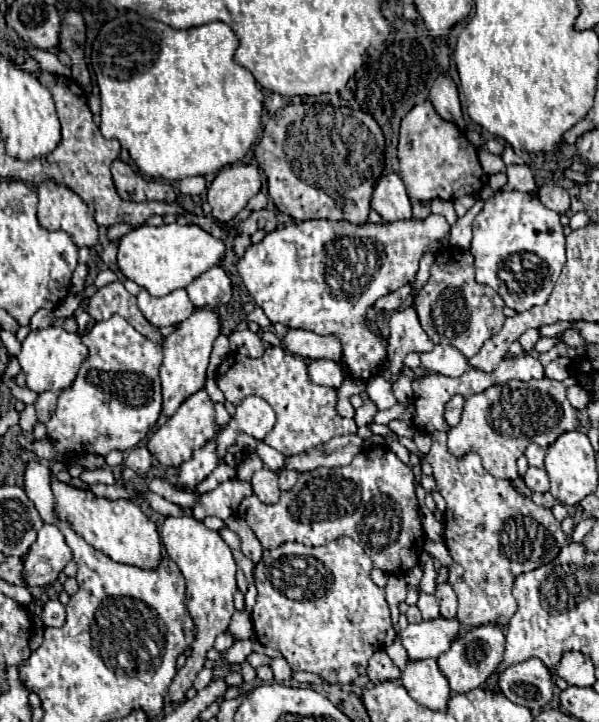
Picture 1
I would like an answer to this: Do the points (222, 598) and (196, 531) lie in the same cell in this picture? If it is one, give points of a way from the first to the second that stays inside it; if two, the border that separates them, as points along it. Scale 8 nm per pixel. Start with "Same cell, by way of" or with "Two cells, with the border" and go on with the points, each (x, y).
Same cell, by way of (219, 595), (202, 586)

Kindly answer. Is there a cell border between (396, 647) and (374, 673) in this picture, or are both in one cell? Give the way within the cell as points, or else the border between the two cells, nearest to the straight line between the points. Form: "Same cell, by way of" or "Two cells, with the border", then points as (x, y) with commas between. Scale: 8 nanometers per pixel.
Two cells, with the border (386, 650), (388, 657), (392, 659), (392, 661), (396, 664), (396, 667), (398, 667), (398, 669), (400, 669), (401, 672)

